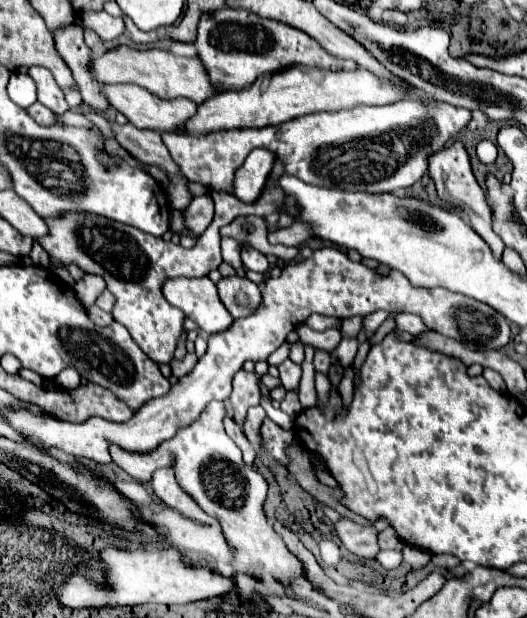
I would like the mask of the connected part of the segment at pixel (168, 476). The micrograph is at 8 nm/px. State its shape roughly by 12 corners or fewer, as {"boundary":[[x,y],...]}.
{"boundary":[[170,468],[154,472],[152,488],[164,504],[200,524],[212,516],[176,484]]}

